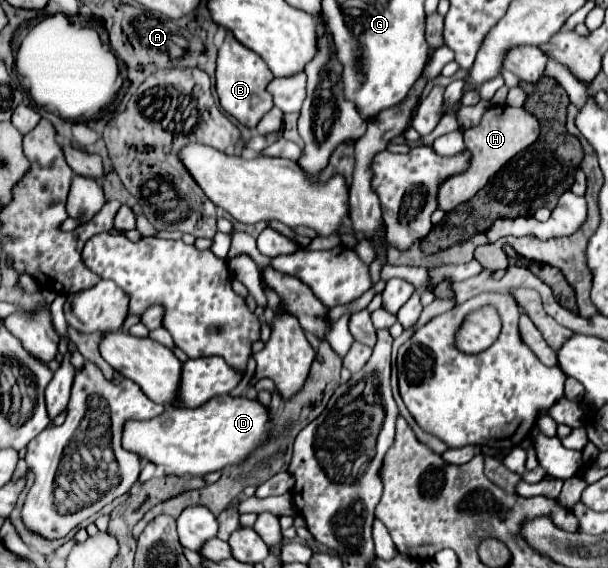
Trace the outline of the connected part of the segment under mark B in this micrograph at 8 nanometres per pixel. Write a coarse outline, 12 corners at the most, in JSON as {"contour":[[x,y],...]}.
{"contour":[[225,35],[215,87],[229,115],[255,127],[273,107],[273,73]]}

